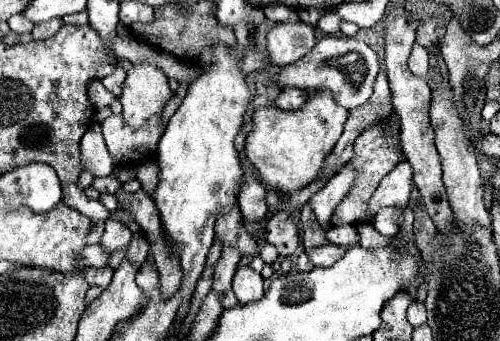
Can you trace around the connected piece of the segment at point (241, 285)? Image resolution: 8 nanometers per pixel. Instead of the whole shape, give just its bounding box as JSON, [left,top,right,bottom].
[232,265,264,305]

